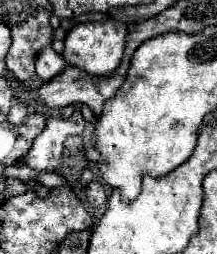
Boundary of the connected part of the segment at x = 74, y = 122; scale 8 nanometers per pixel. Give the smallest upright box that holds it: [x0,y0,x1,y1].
[19,111,85,173]

